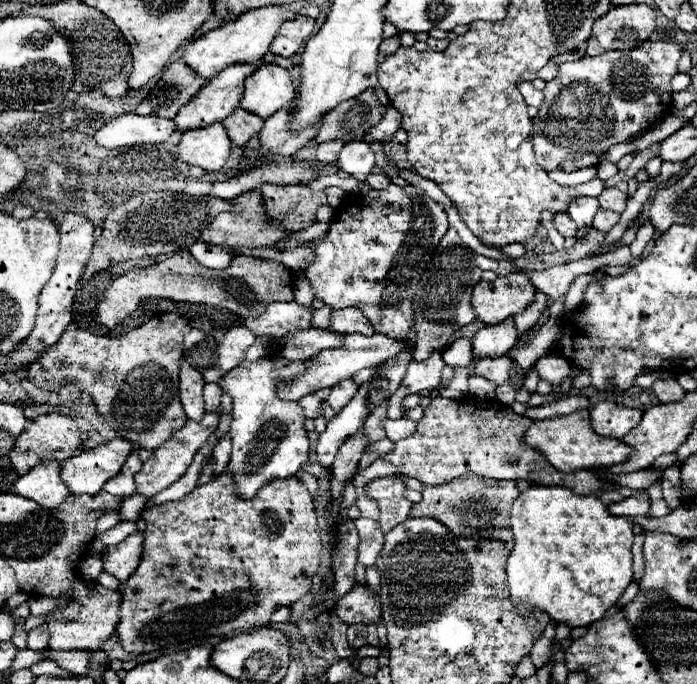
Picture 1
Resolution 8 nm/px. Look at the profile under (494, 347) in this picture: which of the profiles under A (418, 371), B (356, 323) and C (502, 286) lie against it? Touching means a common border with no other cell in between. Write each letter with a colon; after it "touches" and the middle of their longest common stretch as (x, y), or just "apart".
A: apart
B: apart
C: touches (499, 323)

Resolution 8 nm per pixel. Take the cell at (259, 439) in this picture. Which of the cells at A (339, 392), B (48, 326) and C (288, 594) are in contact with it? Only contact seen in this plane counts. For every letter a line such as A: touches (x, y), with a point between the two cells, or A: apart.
A: apart
B: apart
C: touches (259, 489)

